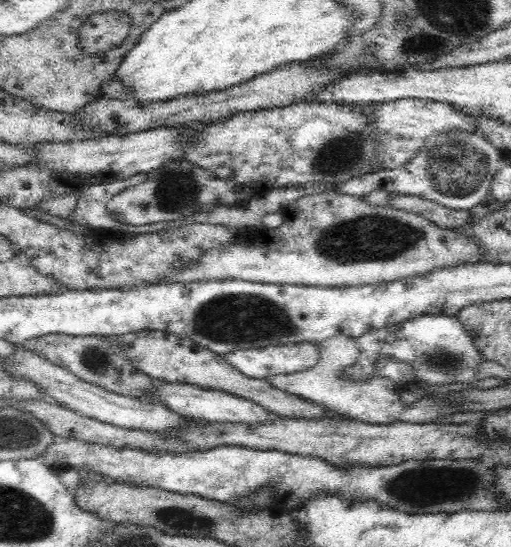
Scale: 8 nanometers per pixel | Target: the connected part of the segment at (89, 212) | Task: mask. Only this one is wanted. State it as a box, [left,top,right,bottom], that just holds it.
[69,172,150,230]

